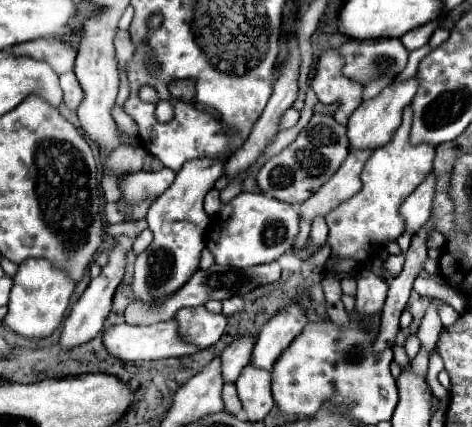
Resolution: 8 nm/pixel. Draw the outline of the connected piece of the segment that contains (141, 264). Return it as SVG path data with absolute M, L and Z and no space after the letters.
M211 157L187 161L177 173L173 185L149 205L145 219L155 239L151 249L141 253L135 261L133 291L137 299L149 303L151 299L163 299L163 295L169 295L171 291L183 287L183 283L187 283L187 279L199 269L199 257L207 243L207 229L211 223L209 215L203 209L203 199L207 191L215 185L215 181L223 175L225 163L225 159L213 161Z

